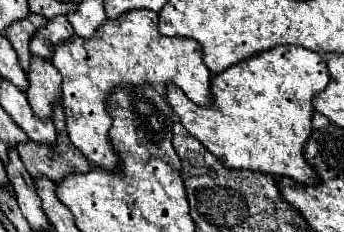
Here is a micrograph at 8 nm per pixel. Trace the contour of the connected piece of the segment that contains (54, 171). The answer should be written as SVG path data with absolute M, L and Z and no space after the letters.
M56 103L56 109L54 109L54 127L58 133L58 143L54 147L36 145L36 143L28 141L18 147L18 153L20 153L20 159L24 161L28 173L34 179L48 177L52 183L58 185L66 175L88 173L92 167L90 167L88 159L68 139L64 111L62 111L60 103Z

